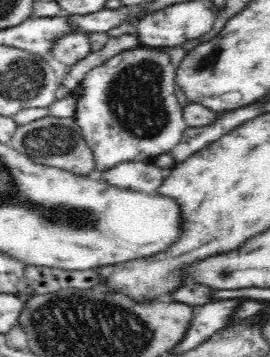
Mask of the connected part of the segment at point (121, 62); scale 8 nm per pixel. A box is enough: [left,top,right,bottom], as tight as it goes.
[74,48,188,175]

